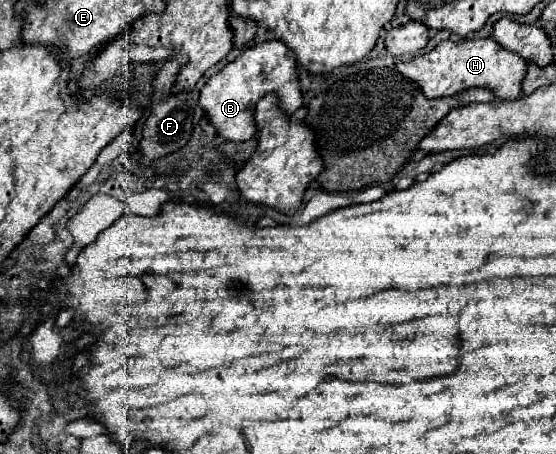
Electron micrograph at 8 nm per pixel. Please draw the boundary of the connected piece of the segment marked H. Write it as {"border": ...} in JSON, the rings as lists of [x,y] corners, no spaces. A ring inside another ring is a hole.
{"border":[[[491,37],[467,41],[441,41],[433,51],[411,61],[397,61],[397,71],[415,81],[427,99],[455,95],[471,87],[485,87],[495,91],[497,99],[513,101],[521,97],[521,79],[527,73],[527,63],[521,55],[501,49]]]}

